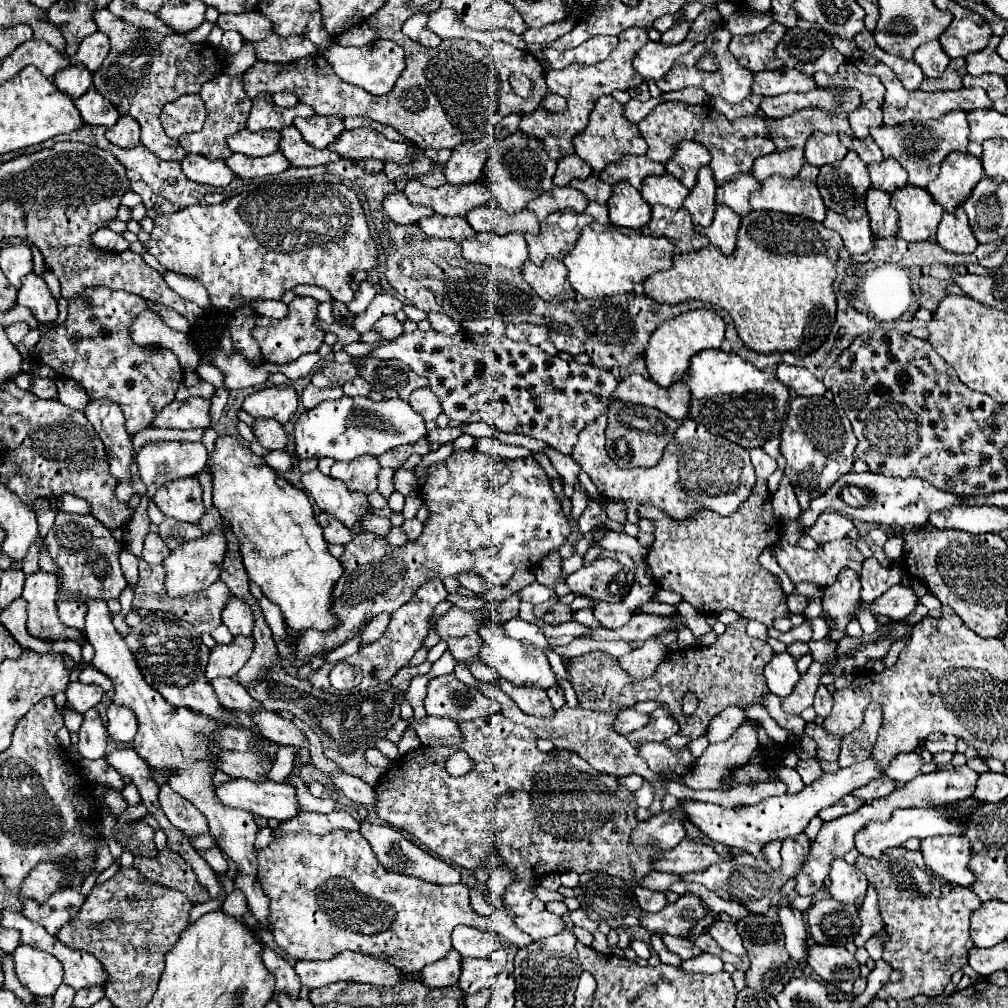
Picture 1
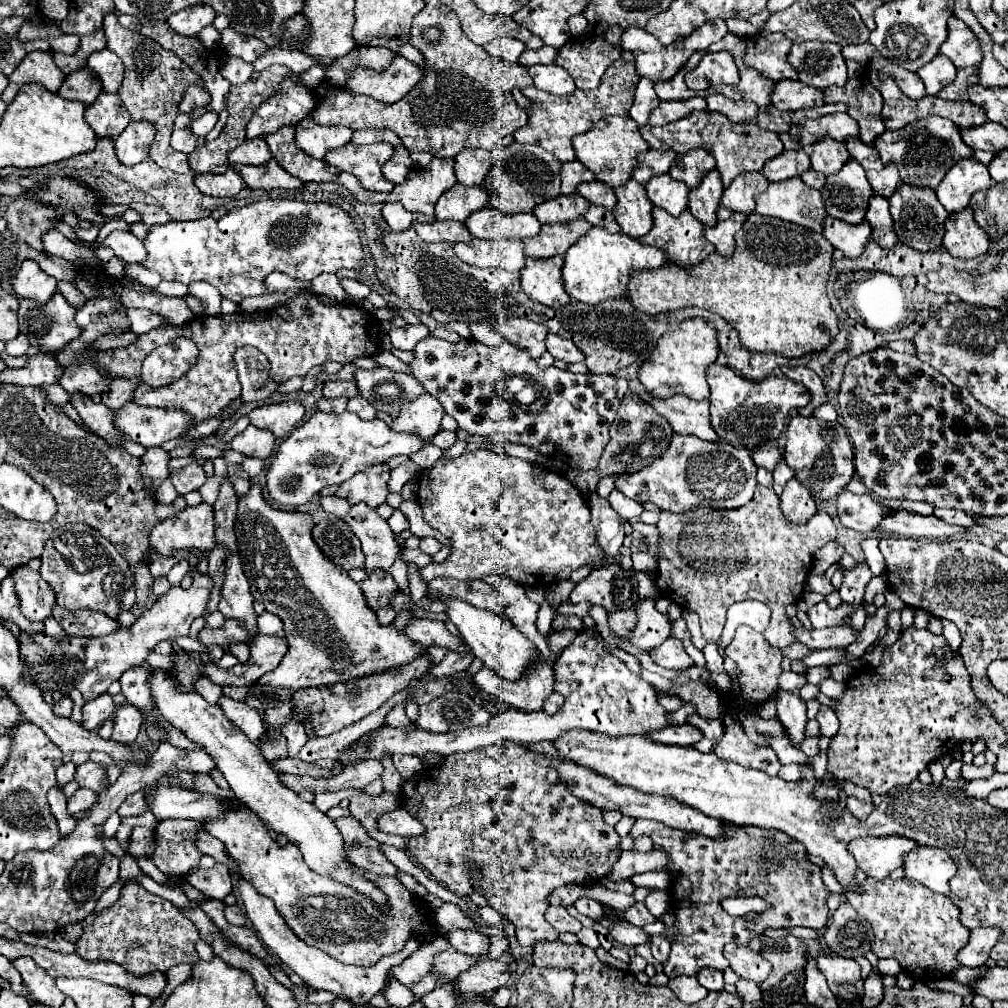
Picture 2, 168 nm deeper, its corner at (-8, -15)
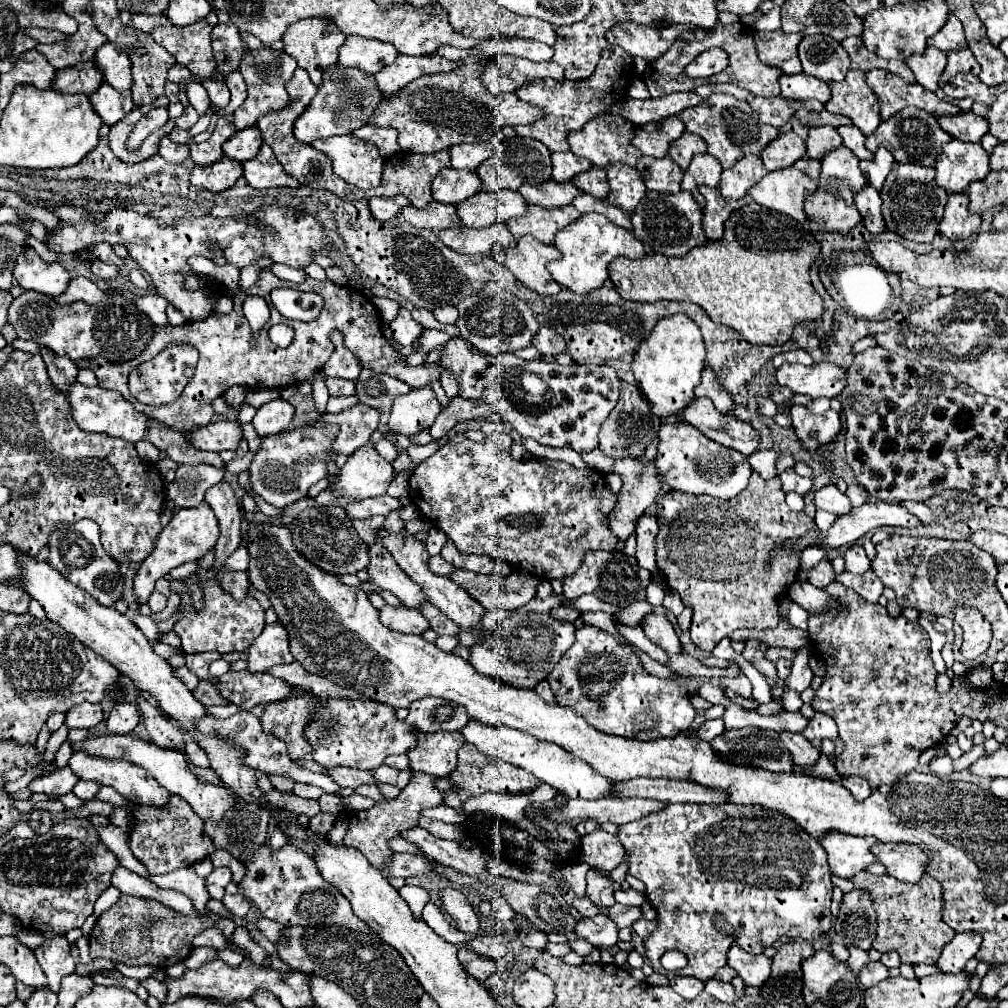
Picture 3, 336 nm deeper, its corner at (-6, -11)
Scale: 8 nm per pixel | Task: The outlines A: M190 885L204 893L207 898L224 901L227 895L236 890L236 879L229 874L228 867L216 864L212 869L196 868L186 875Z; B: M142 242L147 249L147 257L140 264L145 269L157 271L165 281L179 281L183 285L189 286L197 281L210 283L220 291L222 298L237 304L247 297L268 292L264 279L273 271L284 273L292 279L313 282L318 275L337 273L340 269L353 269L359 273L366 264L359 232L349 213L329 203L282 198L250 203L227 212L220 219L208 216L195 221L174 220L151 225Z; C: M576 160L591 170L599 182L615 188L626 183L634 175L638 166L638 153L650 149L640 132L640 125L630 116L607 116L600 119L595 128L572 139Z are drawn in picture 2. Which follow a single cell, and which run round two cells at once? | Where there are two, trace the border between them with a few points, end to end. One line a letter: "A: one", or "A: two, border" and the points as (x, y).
A: one
B: one
C: one

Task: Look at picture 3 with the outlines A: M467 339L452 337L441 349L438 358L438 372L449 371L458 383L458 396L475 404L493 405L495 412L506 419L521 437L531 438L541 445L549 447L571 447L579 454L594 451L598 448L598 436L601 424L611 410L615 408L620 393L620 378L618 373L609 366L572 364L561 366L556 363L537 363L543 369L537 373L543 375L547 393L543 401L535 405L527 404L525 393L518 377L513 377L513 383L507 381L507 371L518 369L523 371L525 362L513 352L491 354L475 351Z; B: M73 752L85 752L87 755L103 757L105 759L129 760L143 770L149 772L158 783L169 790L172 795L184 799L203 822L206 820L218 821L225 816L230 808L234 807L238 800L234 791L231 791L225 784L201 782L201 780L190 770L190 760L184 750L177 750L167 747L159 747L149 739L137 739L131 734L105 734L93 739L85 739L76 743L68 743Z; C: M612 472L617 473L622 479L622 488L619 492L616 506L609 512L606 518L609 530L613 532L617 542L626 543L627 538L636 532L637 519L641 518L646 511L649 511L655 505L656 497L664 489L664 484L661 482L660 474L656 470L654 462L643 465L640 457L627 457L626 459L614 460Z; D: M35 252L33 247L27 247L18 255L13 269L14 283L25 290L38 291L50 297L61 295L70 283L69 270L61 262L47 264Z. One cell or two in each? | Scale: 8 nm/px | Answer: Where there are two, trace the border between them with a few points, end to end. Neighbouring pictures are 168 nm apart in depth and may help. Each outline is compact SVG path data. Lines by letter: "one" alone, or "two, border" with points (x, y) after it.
A: one
B: one
C: one
D: one

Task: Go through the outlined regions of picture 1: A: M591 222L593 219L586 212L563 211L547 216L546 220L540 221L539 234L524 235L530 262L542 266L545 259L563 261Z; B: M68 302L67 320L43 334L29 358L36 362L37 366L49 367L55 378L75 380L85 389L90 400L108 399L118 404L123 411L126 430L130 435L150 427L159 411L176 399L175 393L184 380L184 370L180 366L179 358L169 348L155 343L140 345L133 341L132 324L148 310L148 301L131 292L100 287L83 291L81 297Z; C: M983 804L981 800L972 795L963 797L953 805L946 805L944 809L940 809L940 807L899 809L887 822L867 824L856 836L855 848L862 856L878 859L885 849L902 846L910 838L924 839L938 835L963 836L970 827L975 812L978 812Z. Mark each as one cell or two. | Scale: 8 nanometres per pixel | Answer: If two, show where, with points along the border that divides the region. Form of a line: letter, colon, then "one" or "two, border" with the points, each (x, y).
A: one
B: one
C: one

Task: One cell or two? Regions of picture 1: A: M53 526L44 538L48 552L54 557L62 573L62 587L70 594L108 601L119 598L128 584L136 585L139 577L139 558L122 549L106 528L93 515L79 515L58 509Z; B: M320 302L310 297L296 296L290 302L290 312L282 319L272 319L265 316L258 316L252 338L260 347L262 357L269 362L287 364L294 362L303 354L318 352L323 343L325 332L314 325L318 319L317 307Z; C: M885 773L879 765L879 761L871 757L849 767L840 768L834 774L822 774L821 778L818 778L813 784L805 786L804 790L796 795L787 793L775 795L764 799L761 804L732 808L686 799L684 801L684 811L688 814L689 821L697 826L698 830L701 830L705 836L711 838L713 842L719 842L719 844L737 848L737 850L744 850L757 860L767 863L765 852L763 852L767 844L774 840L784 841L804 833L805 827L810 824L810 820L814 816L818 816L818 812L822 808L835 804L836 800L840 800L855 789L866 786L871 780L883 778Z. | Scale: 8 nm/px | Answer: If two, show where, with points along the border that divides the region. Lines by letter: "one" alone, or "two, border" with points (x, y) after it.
A: two, border (121, 548), (118, 562), (128, 583)
B: one
C: one

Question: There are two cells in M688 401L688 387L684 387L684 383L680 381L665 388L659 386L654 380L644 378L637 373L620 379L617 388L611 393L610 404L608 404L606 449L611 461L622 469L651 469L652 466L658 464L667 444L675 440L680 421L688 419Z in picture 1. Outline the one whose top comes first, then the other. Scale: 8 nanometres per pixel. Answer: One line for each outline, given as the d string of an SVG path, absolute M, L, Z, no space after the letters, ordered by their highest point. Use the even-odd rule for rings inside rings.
M633 373L620 379L617 388L611 393L610 401L657 408L677 421L688 419L688 387L684 387L680 381L665 388L652 379Z
M610 401L606 430L607 453L611 461L622 469L651 469L661 461L667 444L675 440L679 426L680 421L674 420L657 408Z

